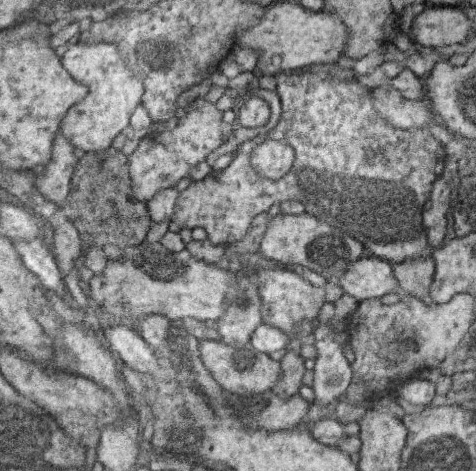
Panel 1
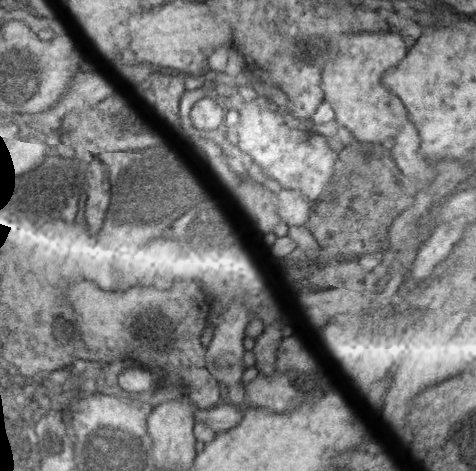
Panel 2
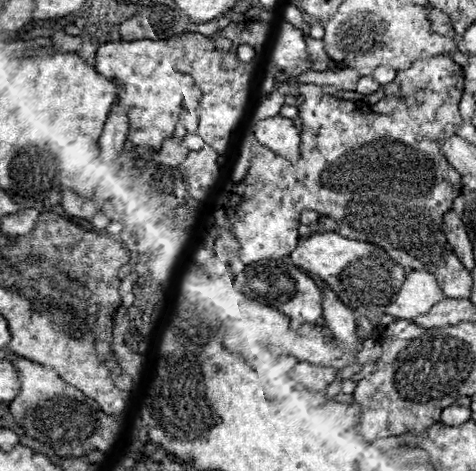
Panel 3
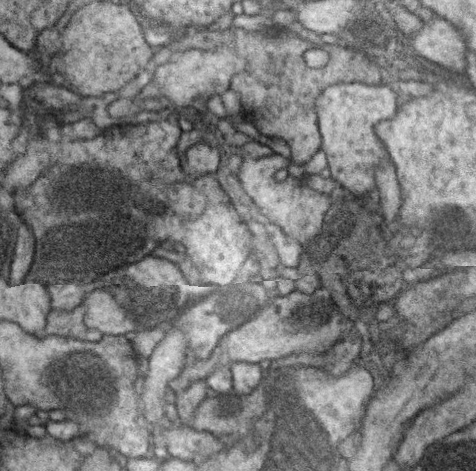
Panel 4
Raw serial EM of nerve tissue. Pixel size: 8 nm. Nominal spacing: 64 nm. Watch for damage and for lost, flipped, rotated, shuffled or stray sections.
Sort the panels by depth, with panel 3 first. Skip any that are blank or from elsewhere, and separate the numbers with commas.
3, 4, 2, 1

